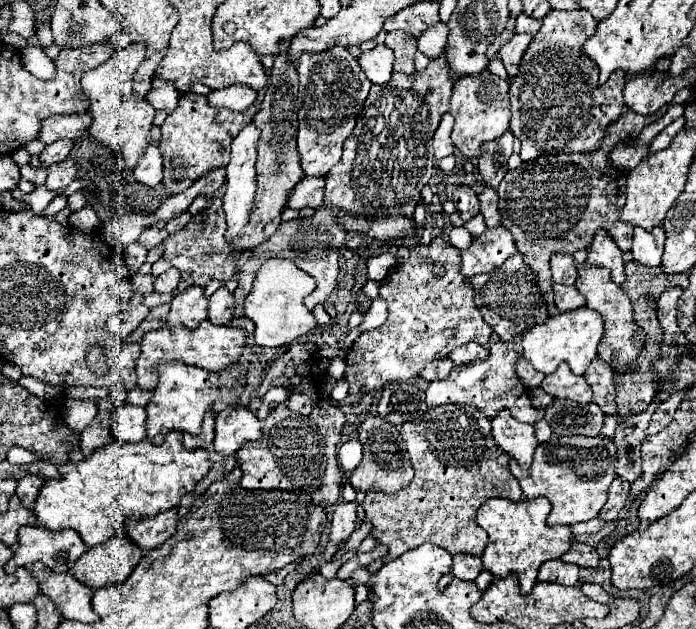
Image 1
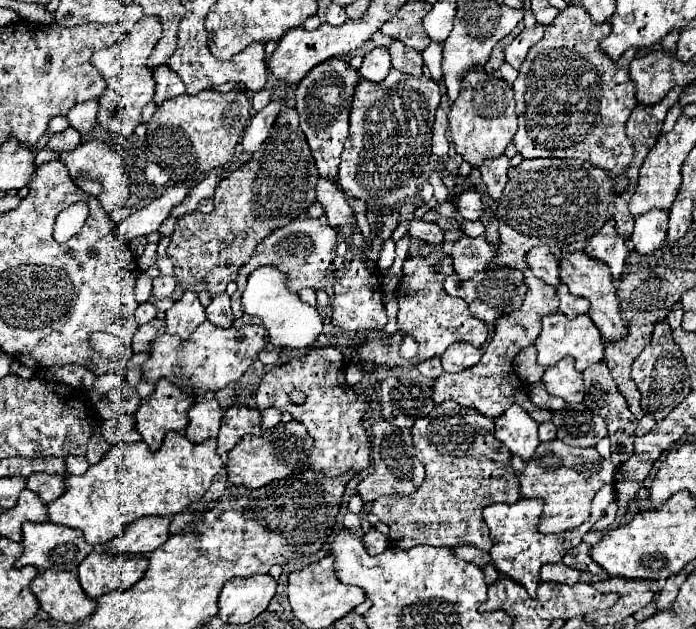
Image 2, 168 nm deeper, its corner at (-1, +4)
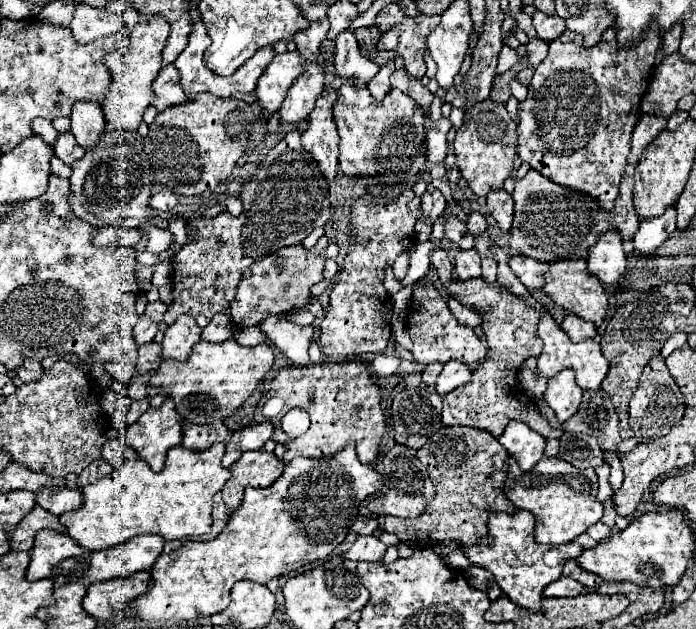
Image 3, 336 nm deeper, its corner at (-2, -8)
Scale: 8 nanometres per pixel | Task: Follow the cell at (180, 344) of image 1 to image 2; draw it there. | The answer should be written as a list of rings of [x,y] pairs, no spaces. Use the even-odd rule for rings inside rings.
[[[202,322],[188,340],[172,334],[158,336],[156,342],[152,342],[150,360],[142,368],[142,376],[150,384],[156,384],[160,378],[172,380],[182,392],[194,388],[190,394],[198,398],[206,392],[216,392],[226,388],[230,382],[236,382],[264,348],[266,332],[262,326],[218,328],[210,322]]]

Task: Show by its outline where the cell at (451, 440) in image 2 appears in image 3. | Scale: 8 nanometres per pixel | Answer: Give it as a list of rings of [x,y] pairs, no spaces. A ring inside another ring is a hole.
[[[443,426],[429,444],[417,450],[417,458],[435,484],[435,496],[417,518],[401,520],[385,516],[383,530],[395,534],[403,544],[411,548],[433,548],[447,540],[455,540],[461,546],[481,544],[489,536],[487,518],[491,512],[515,512],[513,502],[503,492],[509,454],[493,434],[479,428]]]

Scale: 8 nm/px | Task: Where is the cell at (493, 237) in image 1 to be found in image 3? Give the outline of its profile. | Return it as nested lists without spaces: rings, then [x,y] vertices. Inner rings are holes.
[[[475,248],[459,250],[459,254],[455,258],[455,274],[457,274],[457,280],[461,280],[461,282],[481,276],[481,258]]]

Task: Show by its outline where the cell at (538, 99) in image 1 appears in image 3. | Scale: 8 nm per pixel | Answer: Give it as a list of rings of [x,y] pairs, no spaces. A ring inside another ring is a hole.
[[[651,24],[643,31],[639,48],[639,60],[643,72],[621,72],[619,70],[619,46],[615,38],[615,28],[609,28],[603,32],[601,42],[593,48],[585,48],[581,36],[577,32],[565,30],[557,40],[549,44],[547,58],[535,68],[535,74],[529,84],[529,94],[523,102],[519,102],[517,112],[517,132],[519,132],[519,144],[517,154],[523,162],[529,162],[533,170],[541,172],[549,180],[581,190],[595,200],[601,202],[603,210],[613,210],[615,200],[619,196],[619,184],[625,176],[629,148],[631,148],[631,132],[637,120],[641,118],[641,98],[649,88],[649,80],[653,74],[655,64],[655,52],[659,48],[659,30],[657,24]]]

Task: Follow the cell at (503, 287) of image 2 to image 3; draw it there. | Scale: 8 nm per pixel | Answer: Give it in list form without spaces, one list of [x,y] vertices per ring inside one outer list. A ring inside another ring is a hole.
[[[449,296],[447,306],[449,306],[451,314],[459,320],[459,324],[465,324],[465,326],[469,326],[469,328],[477,328],[477,326],[483,324],[483,314],[481,314],[481,312],[475,312],[473,308],[467,308],[465,304],[459,304],[457,298]]]

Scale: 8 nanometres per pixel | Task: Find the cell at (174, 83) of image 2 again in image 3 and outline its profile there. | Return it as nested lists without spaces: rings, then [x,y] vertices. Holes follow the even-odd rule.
[[[173,64],[161,68],[159,76],[153,82],[153,92],[155,92],[153,106],[157,108],[157,112],[161,112],[169,106],[183,104],[187,100],[187,96],[181,90],[181,84],[179,84],[179,72]]]

